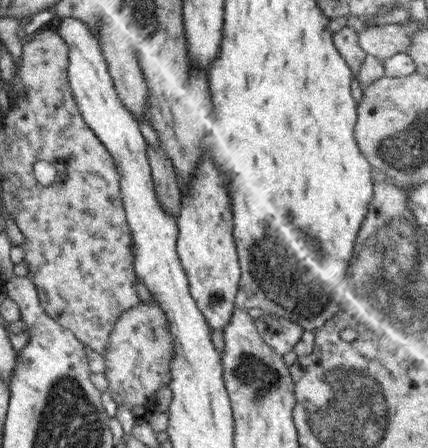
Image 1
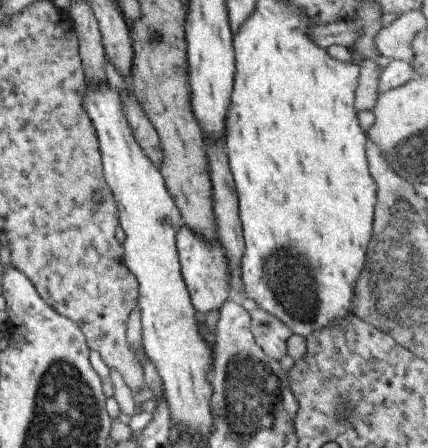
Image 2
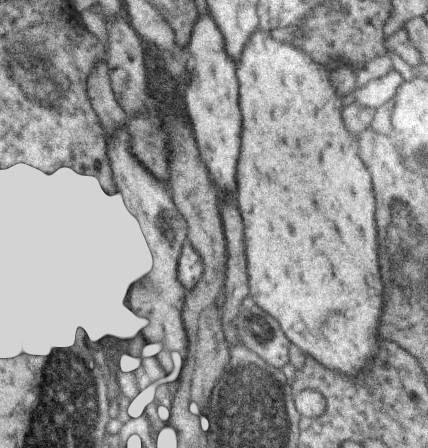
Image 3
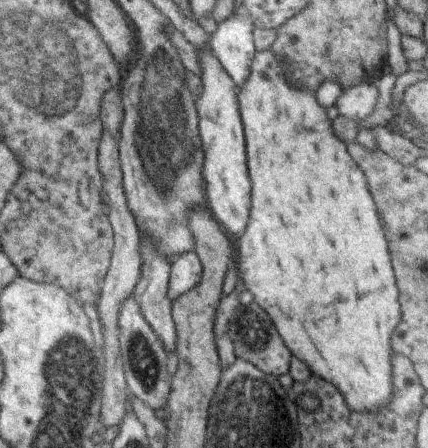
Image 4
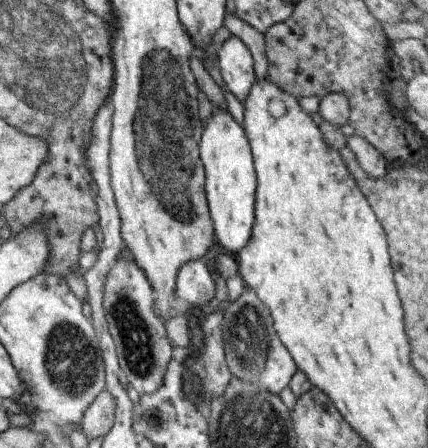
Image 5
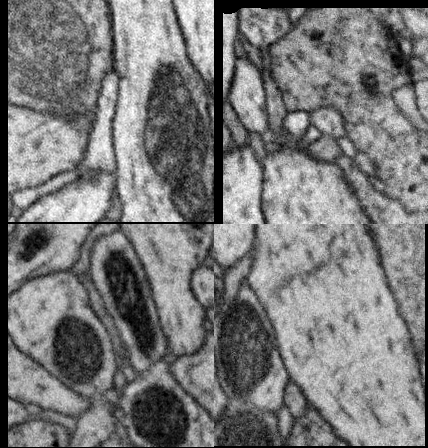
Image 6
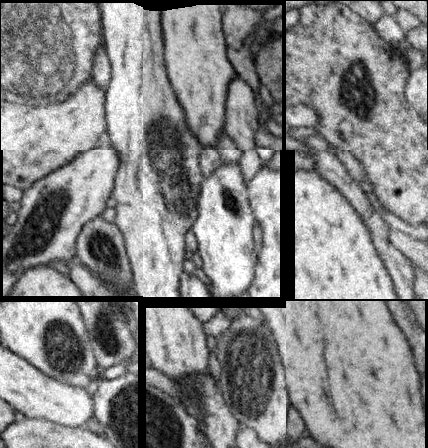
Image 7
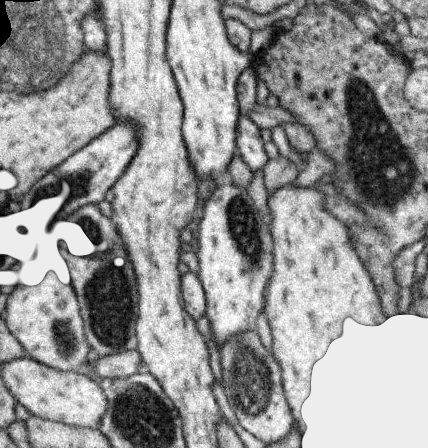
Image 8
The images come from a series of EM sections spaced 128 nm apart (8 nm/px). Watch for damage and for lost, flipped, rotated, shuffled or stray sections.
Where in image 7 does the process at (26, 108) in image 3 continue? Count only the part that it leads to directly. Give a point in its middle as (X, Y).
(27, 36)

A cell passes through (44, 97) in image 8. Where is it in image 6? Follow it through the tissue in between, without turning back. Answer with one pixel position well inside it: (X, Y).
(17, 148)

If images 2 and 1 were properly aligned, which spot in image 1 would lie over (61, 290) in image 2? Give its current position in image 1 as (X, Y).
(65, 294)

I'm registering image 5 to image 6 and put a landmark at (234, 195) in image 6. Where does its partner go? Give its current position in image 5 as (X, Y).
(225, 187)

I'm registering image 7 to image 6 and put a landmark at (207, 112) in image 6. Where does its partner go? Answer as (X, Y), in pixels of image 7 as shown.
(195, 119)

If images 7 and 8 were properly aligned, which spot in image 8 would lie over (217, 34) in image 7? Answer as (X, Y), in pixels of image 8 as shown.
(221, 29)

